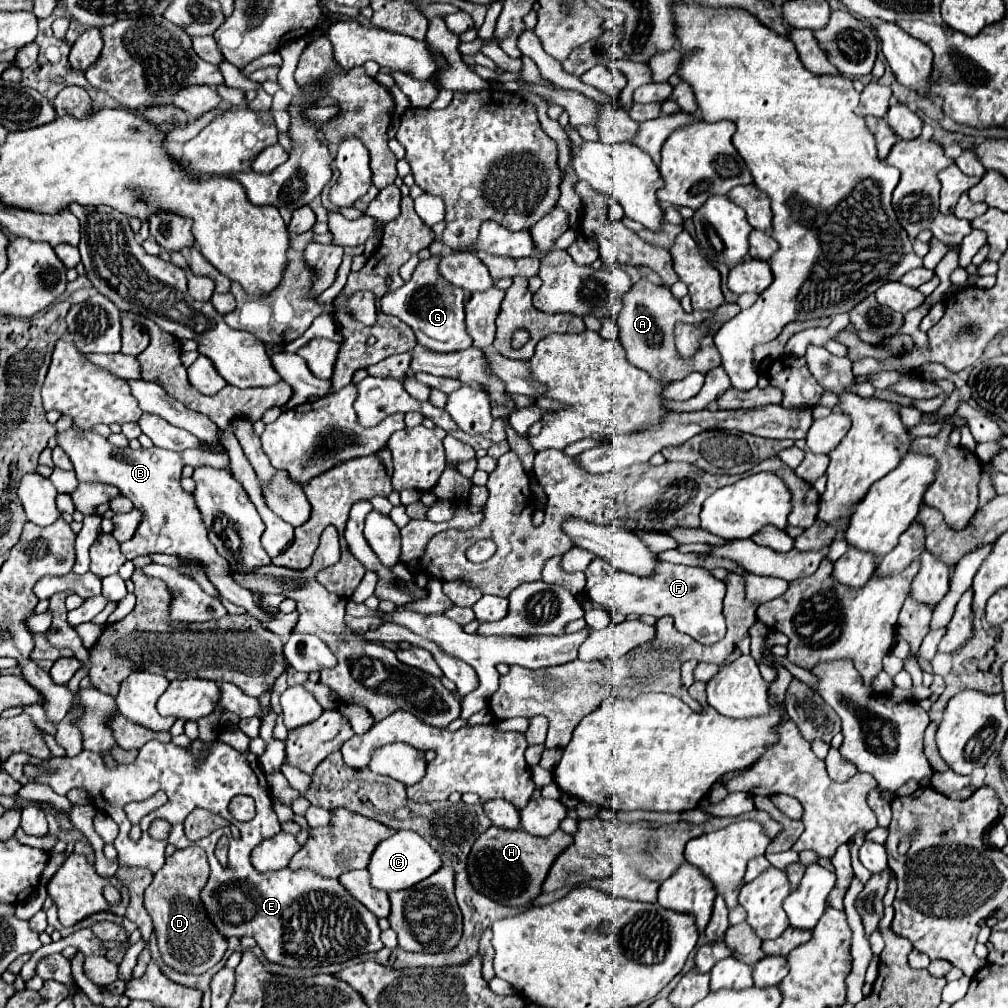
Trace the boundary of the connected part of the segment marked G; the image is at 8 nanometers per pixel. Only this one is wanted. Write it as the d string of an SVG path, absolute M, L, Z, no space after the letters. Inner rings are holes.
M431 255L429 259L419 261L417 269L413 271L411 279L397 291L389 295L389 299L381 301L381 311L399 317L403 323L407 323L417 337L417 343L435 349L441 353L451 351L463 351L473 345L473 339L465 331L465 313L463 313L463 299L465 291L459 287L453 287L439 275L439 261L443 255Z

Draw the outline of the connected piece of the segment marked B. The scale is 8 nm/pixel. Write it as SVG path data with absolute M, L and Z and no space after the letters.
M73 429L65 433L57 433L59 447L69 455L71 463L75 465L75 473L79 483L103 483L103 485L113 485L125 495L127 499L133 501L133 505L143 513L141 525L137 533L133 535L131 541L121 543L121 551L127 559L135 559L139 555L149 555L149 553L167 553L167 555L181 555L189 559L197 559L205 565L205 575L211 579L211 583L219 589L221 597L243 607L249 615L253 615L259 621L271 621L275 619L273 615L267 615L255 599L253 593L237 585L229 577L227 561L215 551L215 547L207 539L207 529L201 521L201 513L195 505L195 499L191 493L183 491L180 480L182 470L185 465L213 465L215 468L229 468L229 455L227 453L205 453L199 449L185 449L185 451L167 451L159 447L151 449L137 449L133 451L131 447L127 449L117 449L113 447L105 437L87 431L85 435L75 433Z

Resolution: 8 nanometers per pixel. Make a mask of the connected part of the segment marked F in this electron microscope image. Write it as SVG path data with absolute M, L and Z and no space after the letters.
M595 557L591 565L585 569L587 585L585 595L601 605L607 611L617 611L623 615L653 615L661 619L665 615L673 617L675 629L681 633L691 635L695 641L703 645L713 645L725 635L725 619L723 619L723 599L727 587L721 579L715 579L711 571L703 567L689 567L689 565L675 565L667 561L655 563L655 575L647 579L631 575L627 571L619 571L607 563L607 559Z

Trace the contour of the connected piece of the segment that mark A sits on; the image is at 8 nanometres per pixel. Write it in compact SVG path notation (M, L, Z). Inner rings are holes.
M637 281L631 291L627 291L627 295L623 295L623 311L619 313L619 333L621 333L621 343L627 351L627 359L649 371L653 377L661 377L663 381L671 383L677 379L685 379L689 373L699 371L699 373L707 373L713 367L721 365L721 355L717 351L717 347L713 345L713 333L729 319L733 319L739 313L739 305L735 303L727 303L721 305L717 311L693 311L693 313L685 313L679 299L675 299L671 295L671 291L663 285L651 285L645 281ZM705 319L711 319L711 333L707 335L707 339L701 341L701 349L697 355L693 355L691 359L681 359L679 353L675 351L675 343L673 343L673 329L675 323L683 321L683 323L701 323Z

